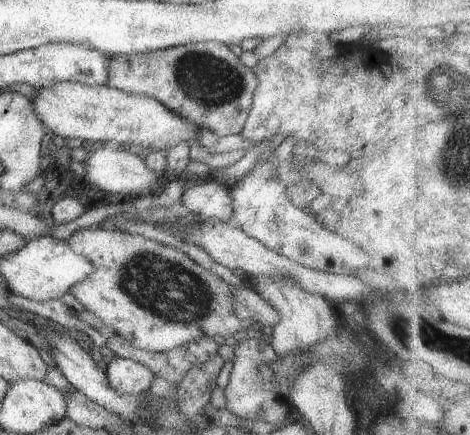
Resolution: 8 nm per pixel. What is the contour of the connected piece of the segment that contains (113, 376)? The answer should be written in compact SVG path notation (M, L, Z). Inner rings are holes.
M114 355L106 369L106 382L120 395L145 394L154 377L149 367L117 355Z

